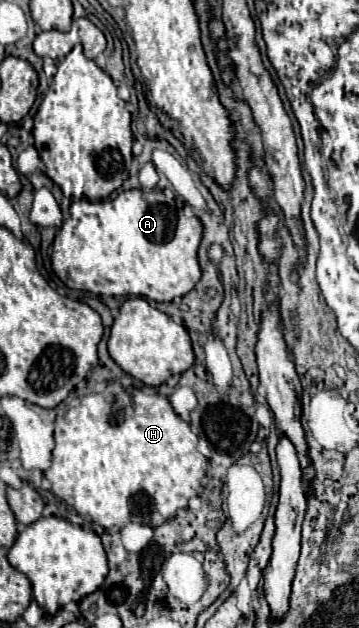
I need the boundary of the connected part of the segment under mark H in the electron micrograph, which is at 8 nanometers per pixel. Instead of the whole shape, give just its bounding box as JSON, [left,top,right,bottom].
[49,384,207,528]

